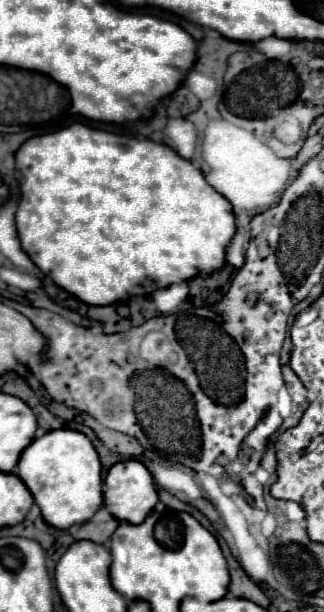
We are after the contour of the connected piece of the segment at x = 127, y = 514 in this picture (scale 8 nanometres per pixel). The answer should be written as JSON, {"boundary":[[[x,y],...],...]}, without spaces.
{"boundary":[[[126,459],[116,463],[108,471],[104,479],[104,505],[118,521],[128,521],[132,525],[138,525],[140,521],[144,521],[144,517],[148,517],[148,513],[156,507],[156,503],[158,503],[156,485],[152,481],[150,471],[140,461]]]}

